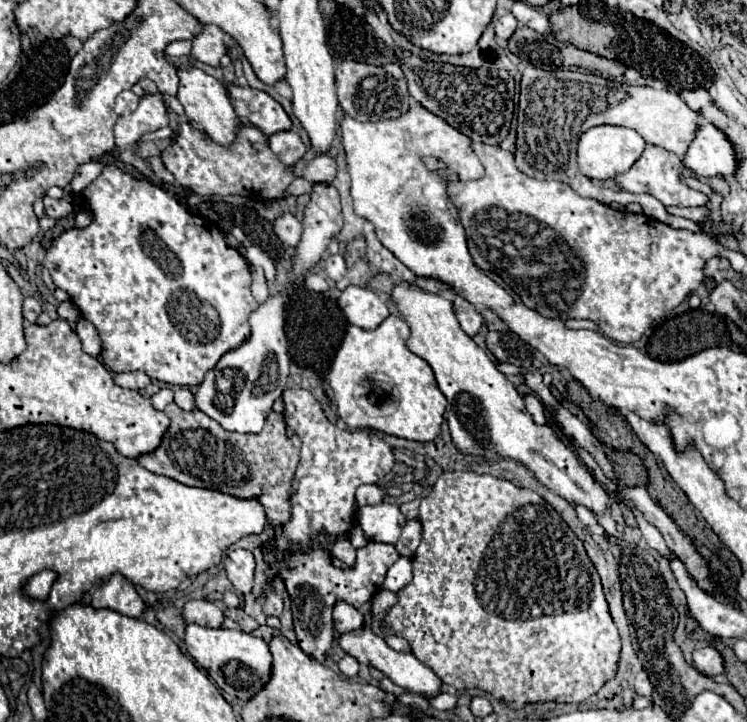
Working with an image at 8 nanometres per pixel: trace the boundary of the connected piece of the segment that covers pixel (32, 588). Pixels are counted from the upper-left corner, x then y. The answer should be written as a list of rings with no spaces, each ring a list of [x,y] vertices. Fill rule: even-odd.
[[[42,571],[42,573],[34,575],[34,577],[26,583],[24,591],[26,591],[28,597],[44,599],[44,597],[50,593],[50,587],[52,587],[54,579],[56,579],[56,573],[54,573],[54,571]]]

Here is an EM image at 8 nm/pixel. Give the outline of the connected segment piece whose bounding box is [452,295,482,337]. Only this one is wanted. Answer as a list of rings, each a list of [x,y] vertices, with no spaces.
[[[456,295],[454,297],[454,313],[456,313],[456,317],[458,317],[458,321],[460,321],[460,327],[470,335],[470,337],[474,337],[478,331],[480,331],[480,327],[482,327],[482,315],[476,311],[476,307],[470,303],[470,301],[466,301],[462,295]]]

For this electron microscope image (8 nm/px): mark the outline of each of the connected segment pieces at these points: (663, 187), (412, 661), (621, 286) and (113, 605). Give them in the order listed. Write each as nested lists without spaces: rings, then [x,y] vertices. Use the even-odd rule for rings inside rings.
[[[646,145],[642,157],[638,157],[638,161],[626,173],[616,175],[614,179],[620,185],[620,189],[630,191],[630,193],[650,193],[662,205],[678,205],[678,207],[702,207],[702,205],[706,205],[706,201],[708,201],[706,195],[690,189],[688,185],[684,185],[680,181],[680,169],[682,169],[680,157],[676,157],[674,153],[670,153],[662,147]]]
[[[368,611],[364,615],[364,621],[366,625],[362,625],[362,629],[356,629],[354,633],[340,633],[336,639],[338,639],[338,645],[352,657],[356,657],[360,663],[368,665],[368,667],[376,667],[380,669],[386,677],[390,677],[396,685],[400,685],[402,689],[410,691],[410,693],[418,693],[418,695],[426,695],[426,697],[434,697],[440,693],[440,685],[442,681],[434,675],[432,669],[428,669],[426,665],[422,665],[412,653],[396,653],[394,649],[390,649],[386,645],[386,641],[376,635],[372,631],[372,611]]]
[[[472,143],[472,149],[486,167],[486,175],[478,181],[448,185],[448,195],[466,229],[472,261],[478,269],[502,277],[522,303],[542,313],[542,317],[590,319],[606,337],[618,343],[636,343],[656,319],[668,315],[696,291],[704,279],[704,263],[724,249],[724,245],[702,231],[674,229],[644,213],[616,211],[596,199],[580,197],[560,181],[532,179],[520,173],[514,155],[500,147]]]
[[[112,575],[108,581],[104,581],[100,587],[94,589],[92,593],[92,603],[94,609],[114,609],[126,617],[138,619],[144,611],[144,601],[136,593],[134,585],[124,579],[122,575]]]

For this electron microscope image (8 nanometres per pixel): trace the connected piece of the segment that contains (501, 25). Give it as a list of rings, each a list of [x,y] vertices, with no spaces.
[[[506,13],[496,21],[496,37],[500,39],[510,39],[516,29],[518,29],[518,21],[512,13]]]

